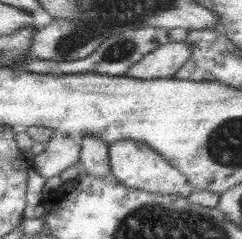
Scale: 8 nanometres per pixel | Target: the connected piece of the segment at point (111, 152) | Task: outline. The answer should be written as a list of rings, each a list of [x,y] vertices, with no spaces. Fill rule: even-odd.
[[[118,140],[108,145],[108,162],[111,175],[123,187],[139,190],[155,195],[177,195],[187,197],[193,189],[183,175],[175,168],[169,166],[166,160],[159,157],[148,146],[134,140]]]

